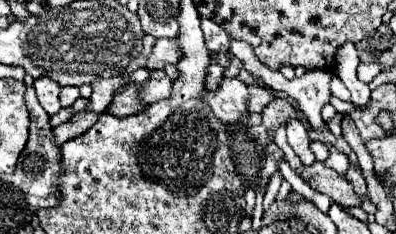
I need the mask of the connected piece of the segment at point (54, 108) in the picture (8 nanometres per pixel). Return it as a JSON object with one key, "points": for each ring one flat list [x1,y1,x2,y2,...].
{"points":[[38,78,34,82,34,88,36,88,36,96,42,104,42,108,54,116,62,106,60,106,60,100,58,100,58,92,60,92,60,86,58,82,54,82,52,78]]}

